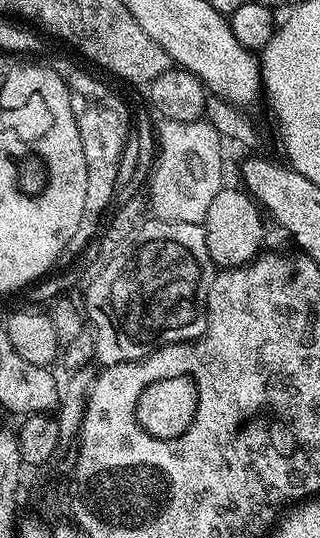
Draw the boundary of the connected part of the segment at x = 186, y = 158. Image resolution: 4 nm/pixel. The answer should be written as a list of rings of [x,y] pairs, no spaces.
[[[211,97],[207,101],[205,118],[197,121],[164,119],[158,124],[157,158],[149,180],[149,211],[155,219],[202,224],[205,213],[209,213],[209,205],[213,205],[213,197],[225,186],[219,135],[232,135],[239,143],[247,143],[255,135],[250,121],[243,115],[246,114],[234,103]]]

